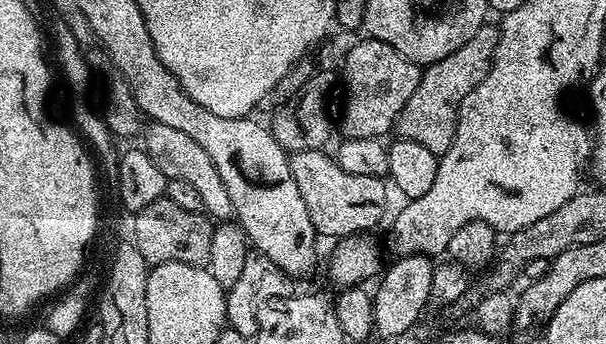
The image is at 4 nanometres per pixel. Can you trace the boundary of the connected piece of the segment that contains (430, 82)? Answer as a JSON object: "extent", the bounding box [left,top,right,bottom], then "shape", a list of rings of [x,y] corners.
{"extent":[395,22,500,157],"shape":[[[487,22],[475,35],[463,42],[455,54],[447,54],[439,62],[428,65],[421,73],[421,81],[411,94],[411,102],[403,106],[395,125],[395,132],[402,140],[419,142],[419,146],[427,146],[437,157],[441,157],[453,144],[457,129],[457,112],[461,109],[463,98],[487,78],[489,67],[495,54],[495,46],[499,46],[500,27],[496,23]]]}

